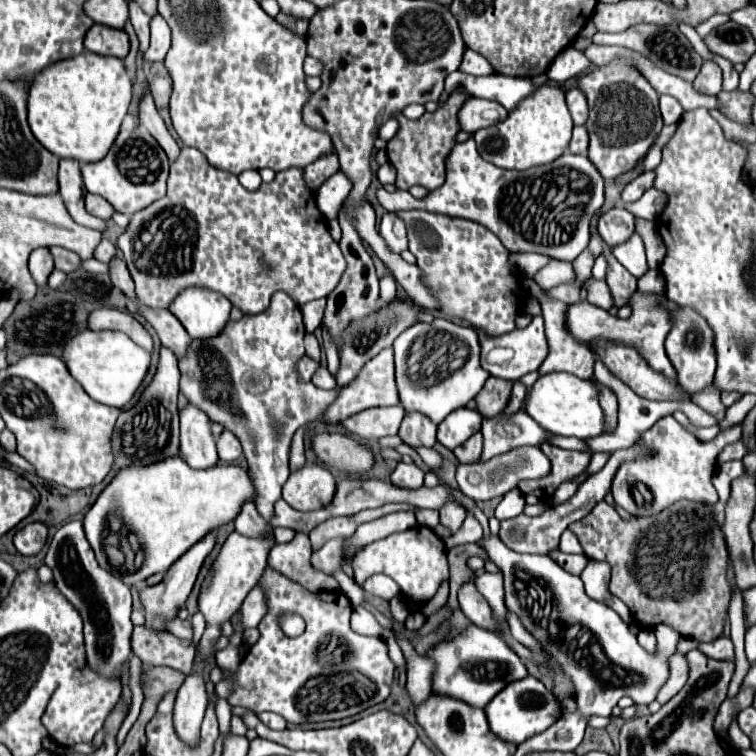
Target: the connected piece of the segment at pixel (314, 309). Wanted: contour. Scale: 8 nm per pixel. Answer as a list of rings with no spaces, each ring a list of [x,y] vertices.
[[[317,299],[317,301],[305,303],[305,305],[301,307],[303,319],[305,319],[305,329],[307,329],[309,333],[313,333],[313,331],[321,325],[323,309],[325,309],[325,299]]]

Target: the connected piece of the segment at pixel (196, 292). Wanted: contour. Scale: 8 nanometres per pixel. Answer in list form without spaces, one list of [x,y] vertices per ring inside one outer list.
[[[189,287],[181,291],[181,295],[177,295],[169,311],[181,321],[191,339],[207,341],[217,337],[225,329],[225,325],[229,323],[231,307],[231,301],[227,297],[221,297],[221,293]]]

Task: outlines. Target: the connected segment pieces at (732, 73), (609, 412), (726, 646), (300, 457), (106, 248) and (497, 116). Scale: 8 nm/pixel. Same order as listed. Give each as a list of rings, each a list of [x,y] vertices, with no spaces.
[[[712,54],[711,61],[718,64],[723,71],[725,91],[735,91],[735,87],[737,87],[737,83],[739,83],[739,73],[735,71],[733,64],[717,54]]]
[[[601,387],[601,407],[605,411],[605,419],[607,419],[607,429],[613,431],[617,425],[617,397],[611,389]]]
[[[717,637],[715,641],[709,641],[709,643],[701,643],[699,649],[711,657],[711,659],[717,659],[717,661],[735,661],[735,647],[731,643],[729,637]]]
[[[305,426],[299,428],[292,440],[291,451],[289,454],[289,468],[291,473],[300,469],[306,462],[304,445],[305,429]]]
[[[103,239],[99,243],[99,247],[95,249],[95,259],[101,261],[101,263],[109,263],[115,255],[117,255],[117,247],[111,241],[107,241],[107,239]]]
[[[469,97],[459,111],[459,125],[463,131],[475,133],[479,129],[505,121],[507,115],[509,111],[503,105],[497,105],[497,101]]]

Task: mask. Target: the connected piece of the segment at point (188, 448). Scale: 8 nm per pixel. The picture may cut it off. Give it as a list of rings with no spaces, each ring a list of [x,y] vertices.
[[[185,405],[181,411],[181,455],[193,469],[213,467],[217,457],[215,437],[211,433],[211,421],[195,405]]]

